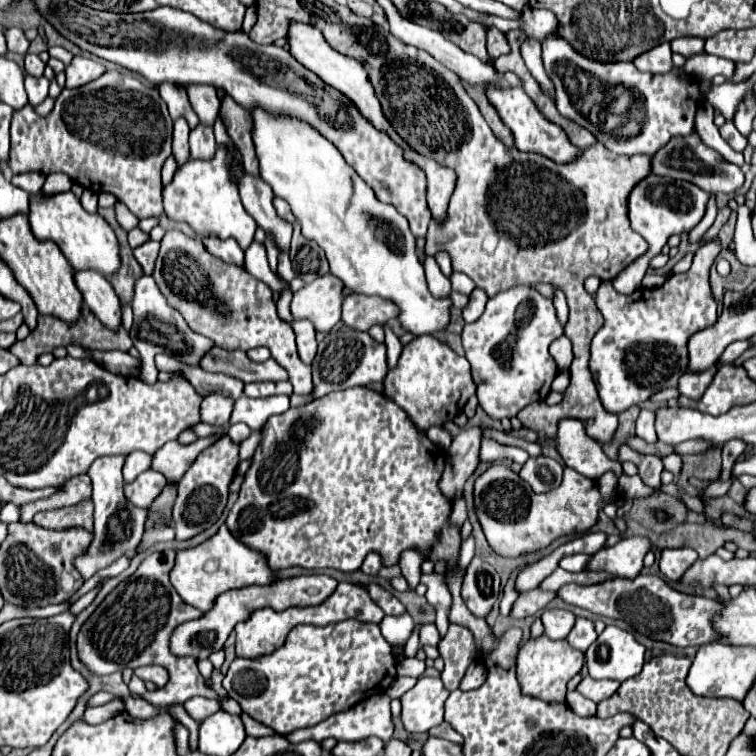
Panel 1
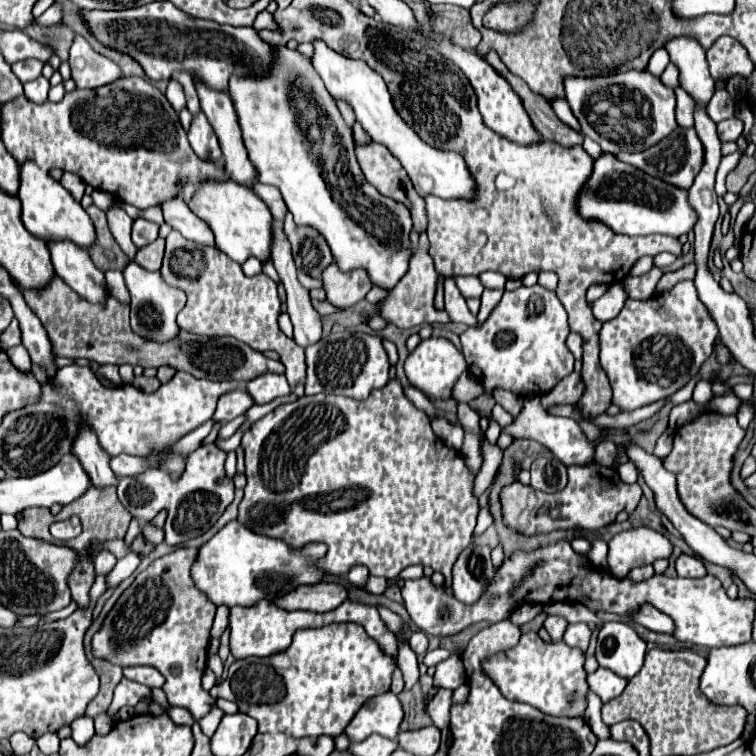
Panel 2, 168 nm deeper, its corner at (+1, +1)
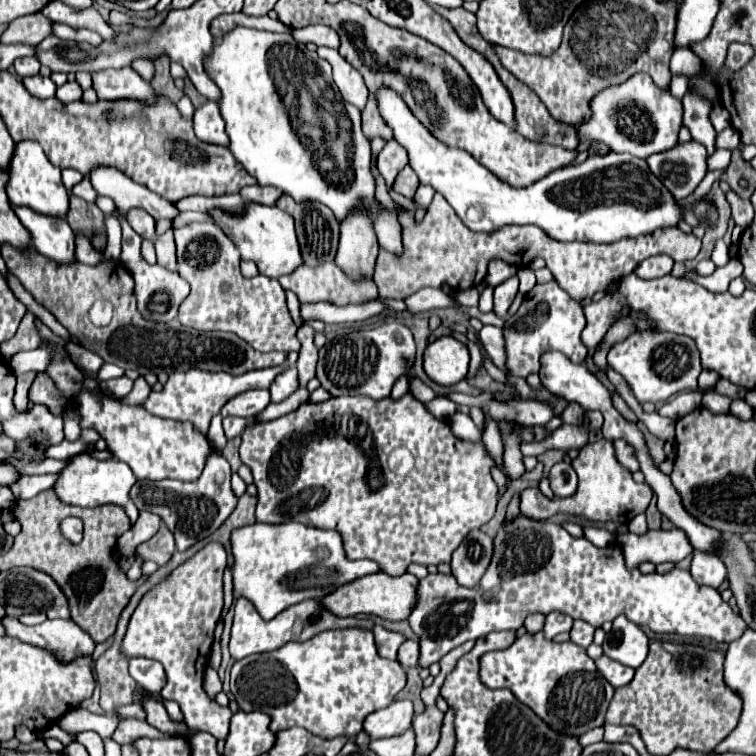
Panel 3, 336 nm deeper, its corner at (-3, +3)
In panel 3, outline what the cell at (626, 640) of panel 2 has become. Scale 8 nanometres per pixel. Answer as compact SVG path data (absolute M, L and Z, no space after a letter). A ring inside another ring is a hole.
M618 616L612 630L606 634L606 642L602 648L604 654L618 660L620 664L638 668L648 656L648 636L638 624L630 622L624 616Z

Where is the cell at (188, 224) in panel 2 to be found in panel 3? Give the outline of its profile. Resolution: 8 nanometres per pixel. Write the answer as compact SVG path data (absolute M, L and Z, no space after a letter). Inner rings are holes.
M98 166L88 174L88 180L100 196L108 196L116 200L118 212L126 218L128 208L138 206L144 208L148 214L152 214L156 220L160 218L176 218L178 210L168 202L166 198L160 198L158 194L152 194L150 190L142 188L140 184L128 180L126 174L110 168L110 166Z

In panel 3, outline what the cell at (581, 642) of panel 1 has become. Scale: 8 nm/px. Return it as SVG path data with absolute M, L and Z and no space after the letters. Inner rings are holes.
M574 620L574 626L570 630L570 640L582 648L588 648L592 644L594 638L594 626L584 622L584 620Z

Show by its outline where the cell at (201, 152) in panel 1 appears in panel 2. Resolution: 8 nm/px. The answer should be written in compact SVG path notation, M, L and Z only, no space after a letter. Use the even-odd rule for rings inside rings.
M202 112L196 114L192 120L192 126L188 132L188 142L190 142L192 150L196 152L196 156L200 156L204 160L218 160L222 156L218 138Z

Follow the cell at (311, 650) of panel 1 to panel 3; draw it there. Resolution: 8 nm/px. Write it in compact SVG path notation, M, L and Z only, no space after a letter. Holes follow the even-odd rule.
M342 628L326 630L308 642L288 642L278 650L252 654L234 662L230 670L230 690L244 712L260 710L272 716L270 730L278 732L292 726L302 726L320 738L348 736L354 738L362 730L362 722L368 714L392 704L394 696L406 684L406 670L394 662L384 660L376 652L372 630Z

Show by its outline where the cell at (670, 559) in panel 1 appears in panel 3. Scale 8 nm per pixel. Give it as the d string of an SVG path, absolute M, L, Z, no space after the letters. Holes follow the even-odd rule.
M694 552L690 574L704 586L720 588L726 578L726 566L712 552Z

